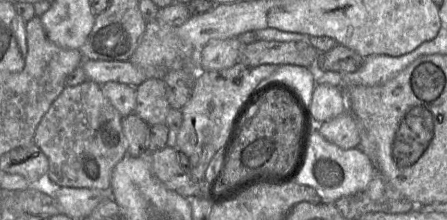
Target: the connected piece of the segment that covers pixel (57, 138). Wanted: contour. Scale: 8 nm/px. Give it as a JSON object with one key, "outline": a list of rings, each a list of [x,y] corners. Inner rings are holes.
{"outline":[[[86,79],[79,85],[65,86],[34,135],[34,143],[48,158],[45,181],[50,187],[110,188],[115,166],[127,155],[121,119],[96,82]]]}

